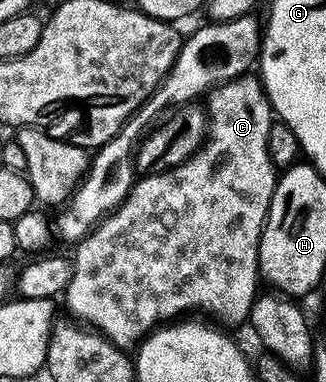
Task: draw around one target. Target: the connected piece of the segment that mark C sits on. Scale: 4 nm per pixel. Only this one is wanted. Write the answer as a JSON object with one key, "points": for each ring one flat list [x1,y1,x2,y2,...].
{"points":[[255,76,238,78,234,82,226,83,224,86,211,90,205,102,207,103,205,113,209,119,207,141,203,143,199,151,185,165,178,166,175,170,170,170,164,174,149,174,140,177,136,181,131,195,125,199,123,206,103,219,91,234,79,243,74,251,76,252,75,258,73,257,75,275,65,295,67,306,71,309,70,317,78,320,84,327,102,334,121,350,134,351,164,324,171,324,184,316,194,315,191,314,194,310,208,314,208,316,203,316,222,324,224,327,246,327,248,325,251,309,255,306,256,298,260,297,261,294,261,289,259,290,259,286,261,287,259,245,269,216,269,208,273,204,273,192,277,181,277,171,269,156,269,132,273,125,271,102,267,98,267,89,263,86,262,81,258,77,253,77]]}

